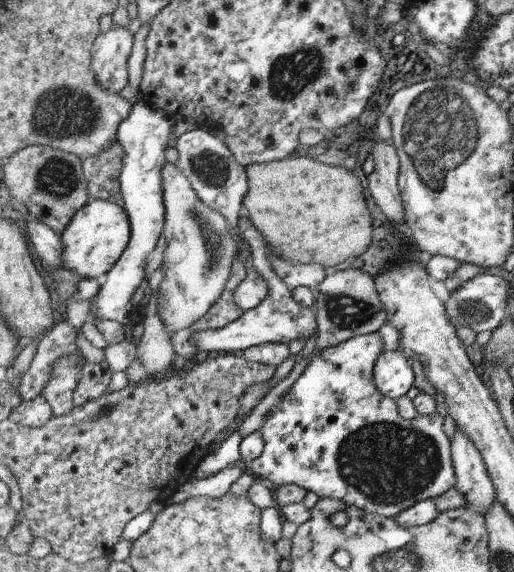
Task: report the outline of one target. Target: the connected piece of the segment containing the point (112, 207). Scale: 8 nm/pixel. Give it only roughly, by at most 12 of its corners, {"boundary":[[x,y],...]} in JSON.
{"boundary":[[90,201],[62,234],[64,267],[108,275],[131,243],[127,211]]}

